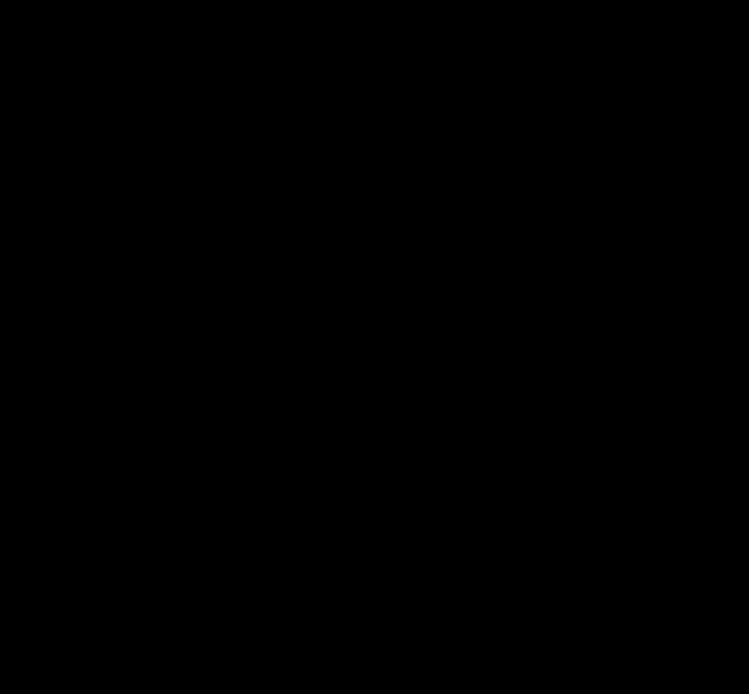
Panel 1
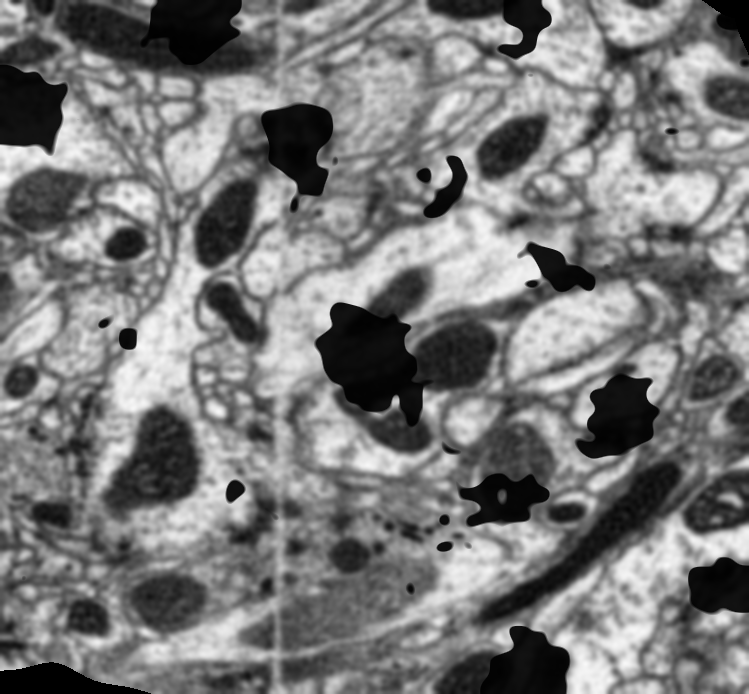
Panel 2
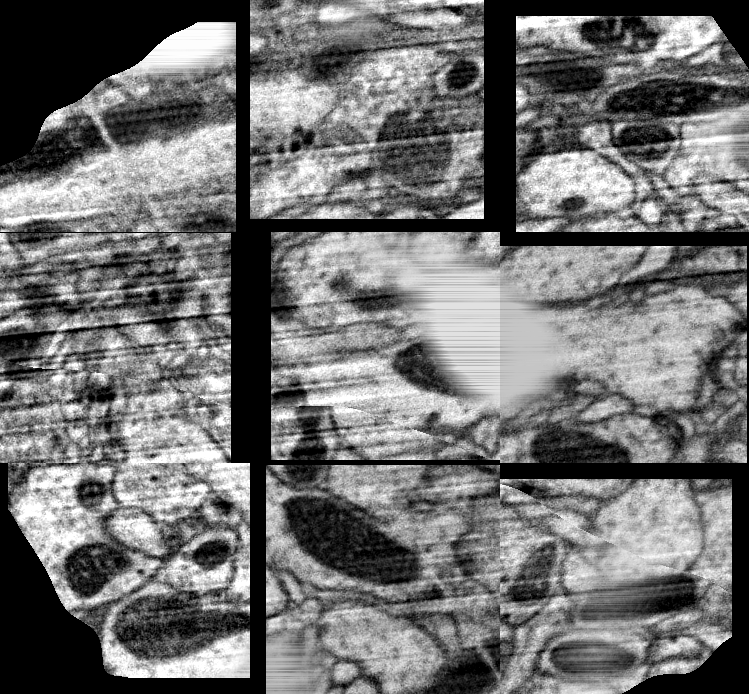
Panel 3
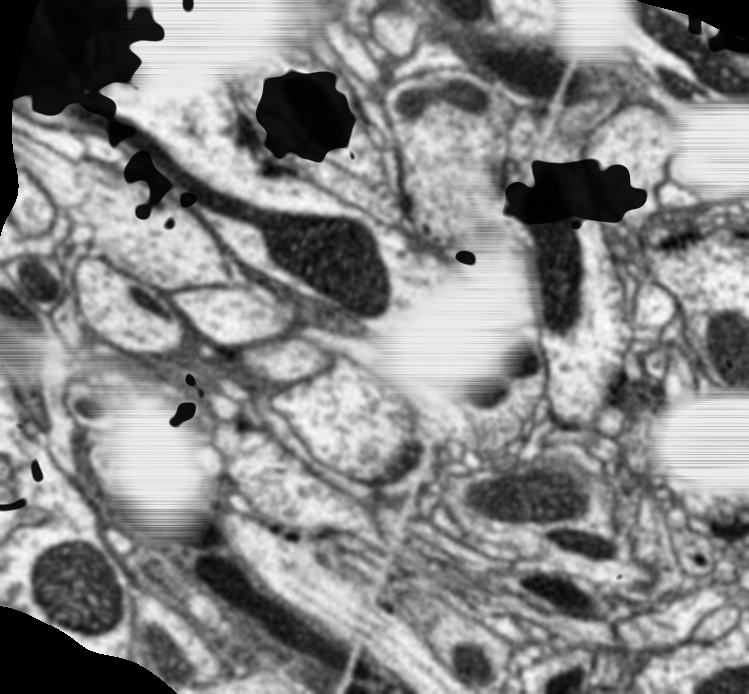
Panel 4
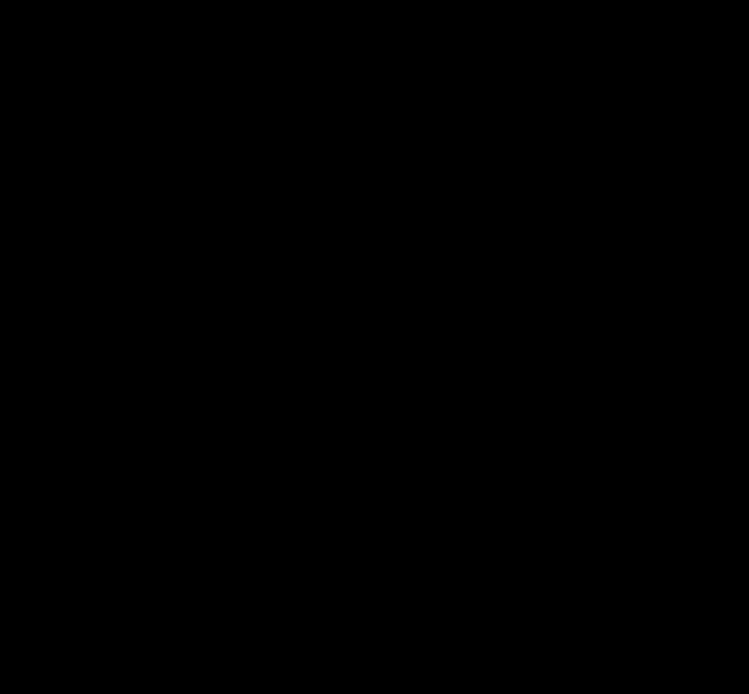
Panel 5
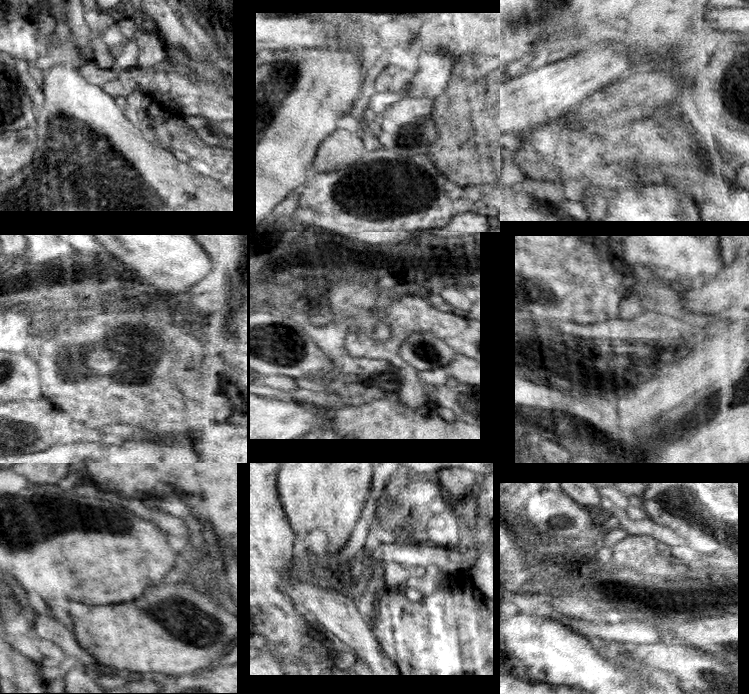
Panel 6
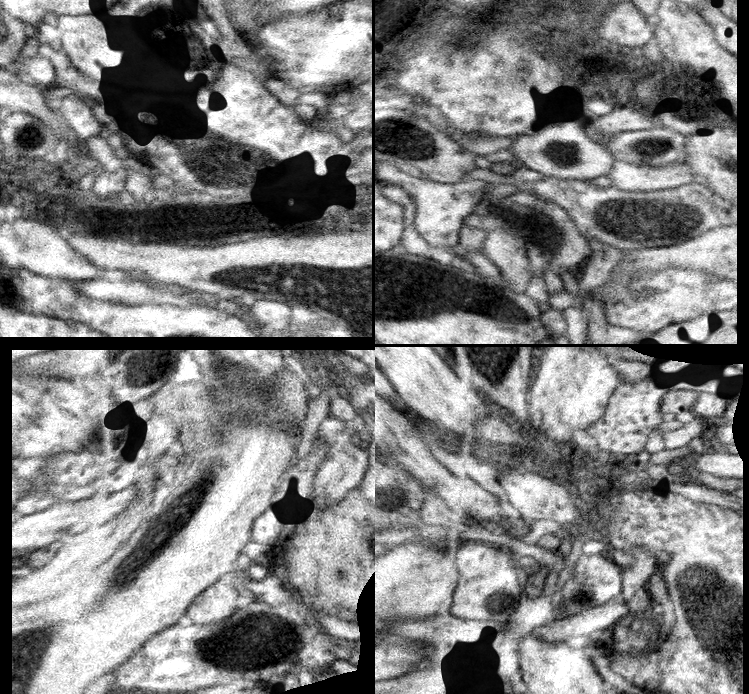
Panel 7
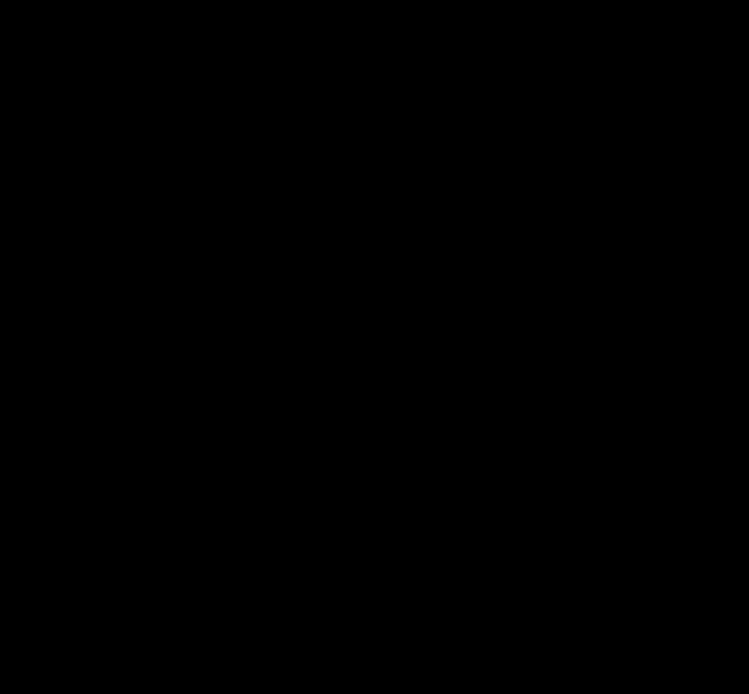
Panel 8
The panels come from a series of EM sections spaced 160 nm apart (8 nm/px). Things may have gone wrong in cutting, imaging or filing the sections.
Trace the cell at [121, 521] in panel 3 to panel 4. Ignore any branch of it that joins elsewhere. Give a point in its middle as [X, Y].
[680, 390]

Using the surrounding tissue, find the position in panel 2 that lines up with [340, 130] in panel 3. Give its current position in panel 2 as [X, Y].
[465, 533]

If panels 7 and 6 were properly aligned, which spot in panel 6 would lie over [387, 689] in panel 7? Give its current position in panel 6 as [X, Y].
[645, 81]

